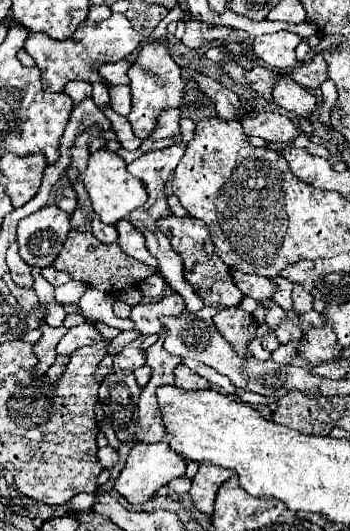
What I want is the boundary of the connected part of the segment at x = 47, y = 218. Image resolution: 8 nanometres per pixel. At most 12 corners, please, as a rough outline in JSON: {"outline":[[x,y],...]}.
{"outline":[[56,205],[18,225],[22,259],[50,267],[68,231],[70,213]]}

